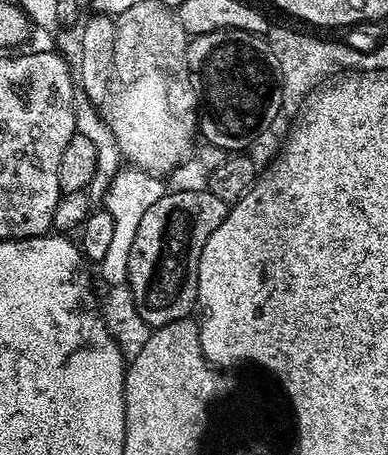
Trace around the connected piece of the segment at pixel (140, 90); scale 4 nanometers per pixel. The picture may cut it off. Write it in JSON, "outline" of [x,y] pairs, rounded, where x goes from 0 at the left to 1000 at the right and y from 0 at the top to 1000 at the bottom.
{"outline":[[[392,178],[356,180],[294,222],[291,240],[284,240],[284,279],[312,343],[343,369],[384,380],[430,385],[505,327],[503,295],[482,286],[482,273],[441,255],[425,204],[410,185]]]}

